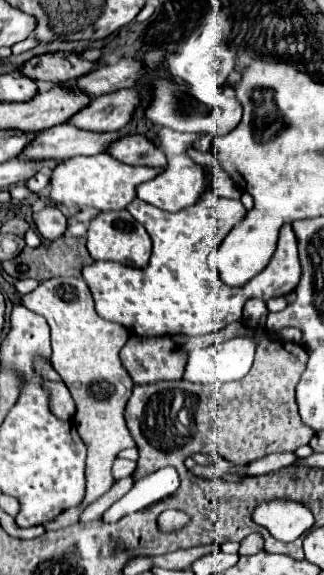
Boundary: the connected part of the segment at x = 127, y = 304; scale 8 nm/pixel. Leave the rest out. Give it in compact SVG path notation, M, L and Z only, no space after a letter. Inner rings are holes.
M206 194L196 206L180 210L176 214L164 214L164 210L132 200L128 212L140 222L150 234L154 244L154 254L146 268L124 266L120 262L100 260L82 270L86 284L92 290L96 312L112 322L122 324L132 334L140 336L202 336L214 334L228 324L242 318L242 308L248 298L278 298L290 294L300 278L300 262L296 250L296 236L290 224L280 228L276 252L272 254L268 266L256 274L250 282L238 288L224 284L220 278L214 254L224 242L226 234L246 218L248 210L242 202L232 202ZM172 246L172 250L170 250ZM172 256L172 264L170 264Z

